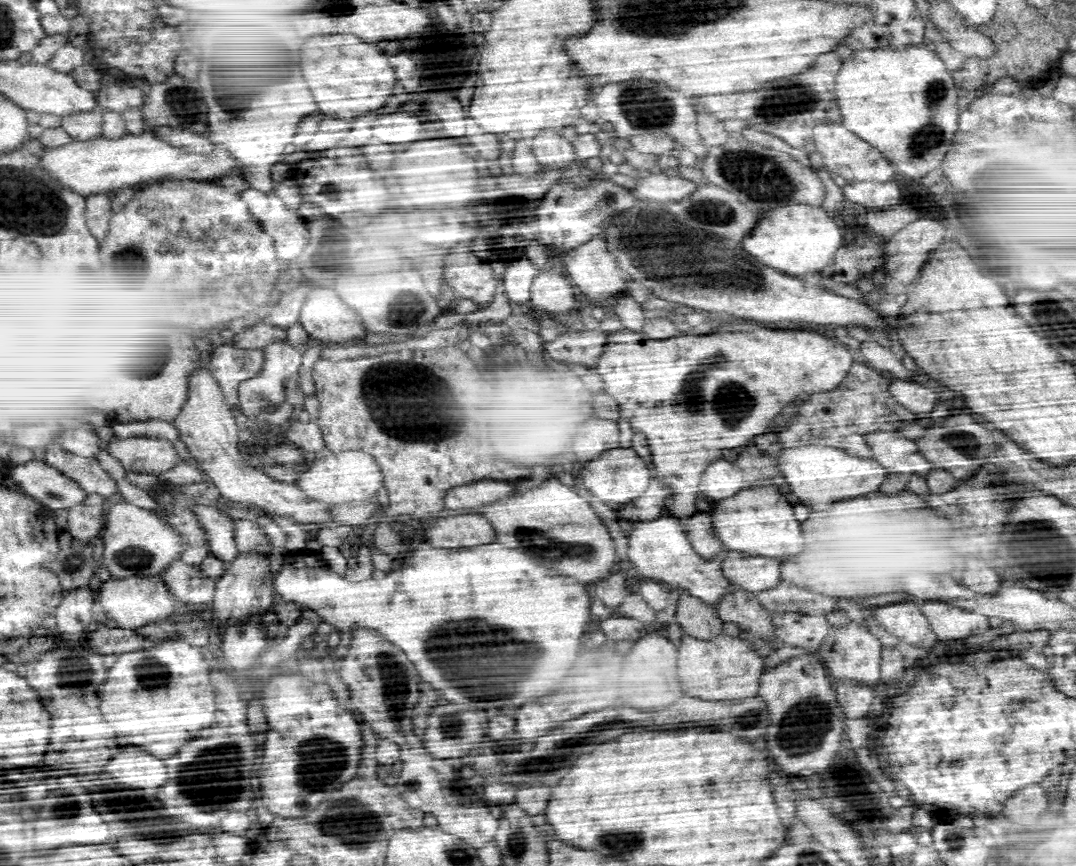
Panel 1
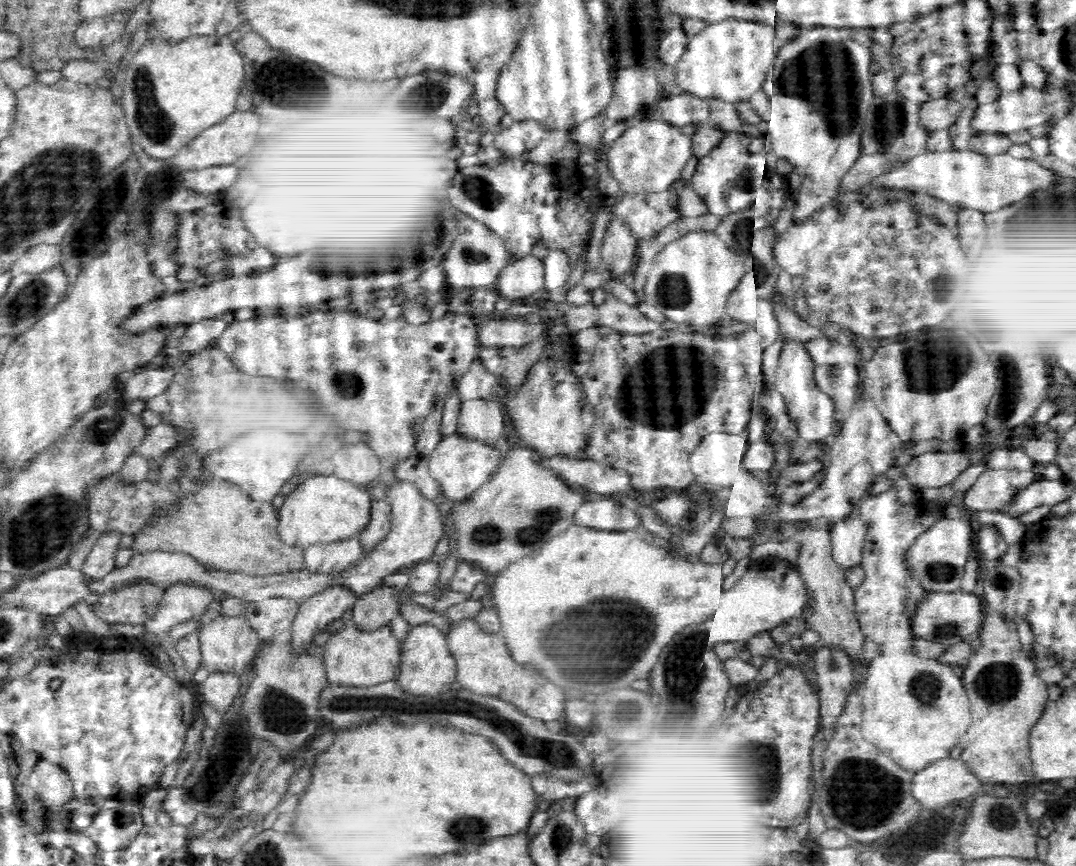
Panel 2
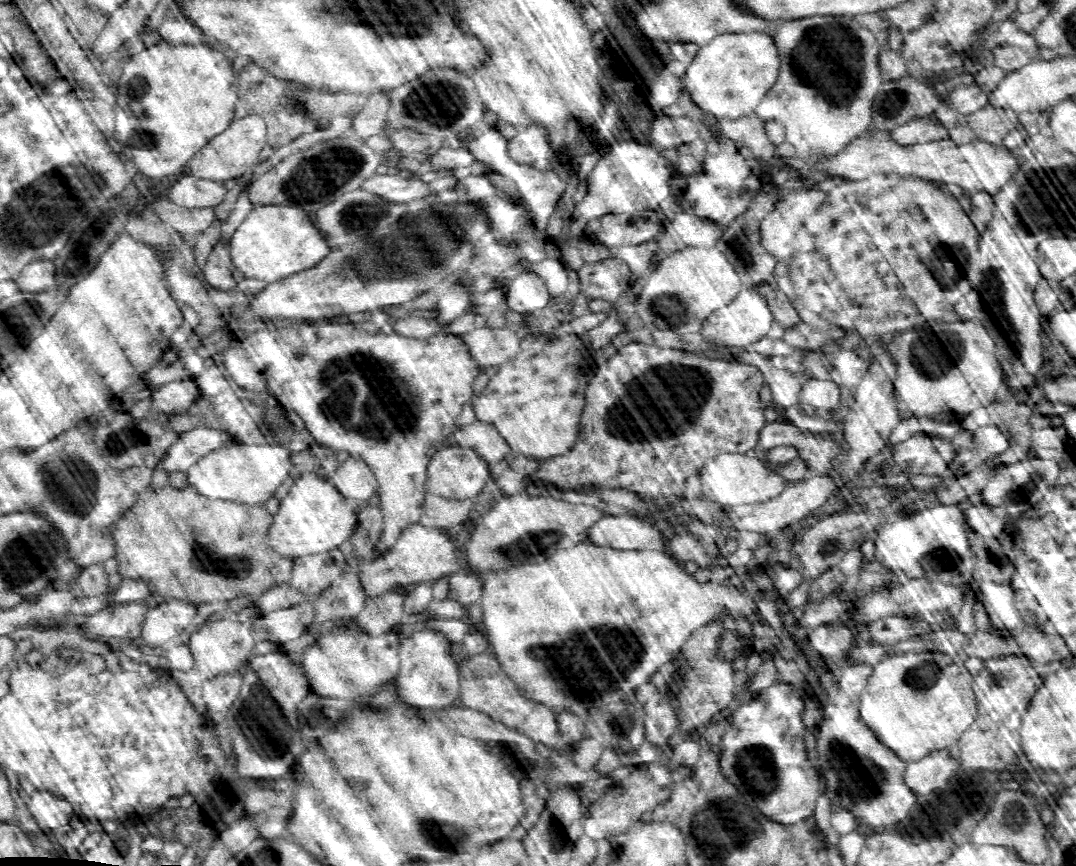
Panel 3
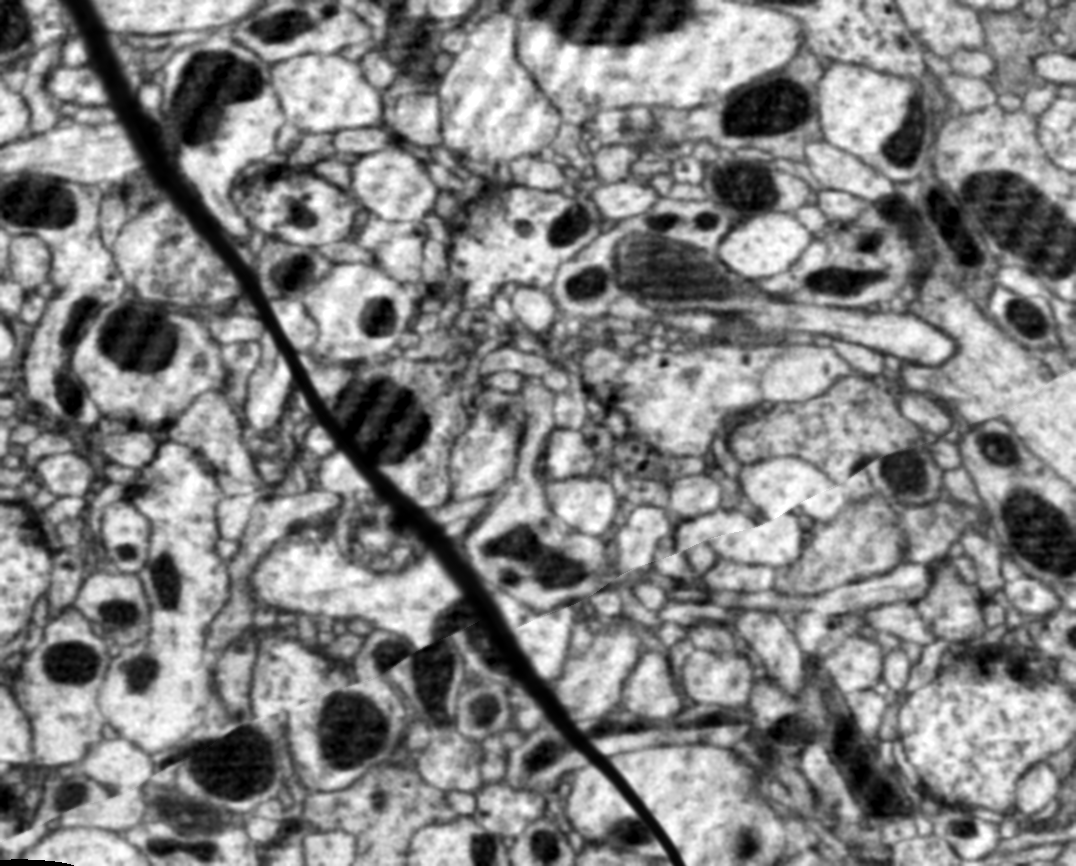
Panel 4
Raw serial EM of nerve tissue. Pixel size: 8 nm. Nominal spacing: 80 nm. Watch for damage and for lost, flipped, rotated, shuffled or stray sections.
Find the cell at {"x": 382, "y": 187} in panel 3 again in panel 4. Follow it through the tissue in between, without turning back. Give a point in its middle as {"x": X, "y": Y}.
{"x": 619, "y": 200}

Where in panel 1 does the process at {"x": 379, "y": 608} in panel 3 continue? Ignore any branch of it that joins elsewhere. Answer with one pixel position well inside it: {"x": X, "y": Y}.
{"x": 695, "y": 617}

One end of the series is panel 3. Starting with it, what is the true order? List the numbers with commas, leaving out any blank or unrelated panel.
3, 1, 2, 4

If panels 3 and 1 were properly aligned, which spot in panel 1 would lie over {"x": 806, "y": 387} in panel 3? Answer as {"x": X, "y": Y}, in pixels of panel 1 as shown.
{"x": 269, "y": 387}

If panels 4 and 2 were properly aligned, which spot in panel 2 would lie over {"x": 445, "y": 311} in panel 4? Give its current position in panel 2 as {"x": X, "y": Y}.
{"x": 609, "y": 283}

